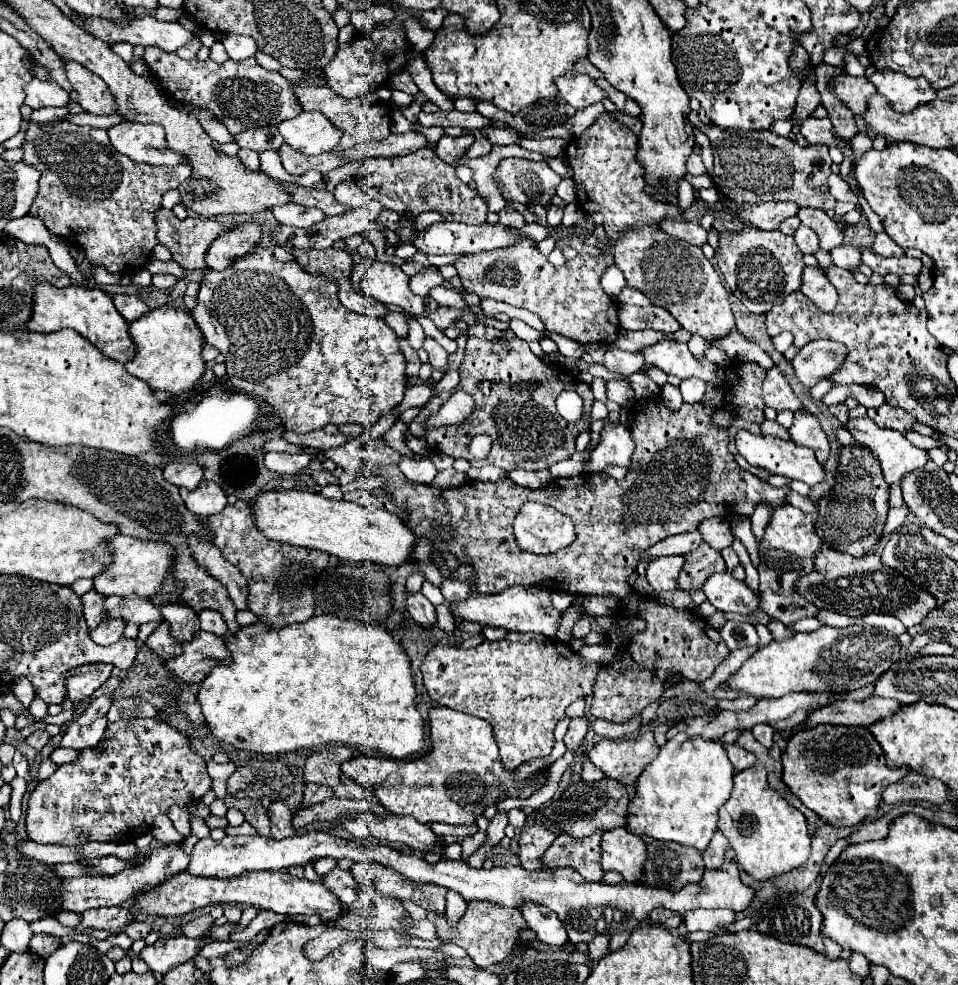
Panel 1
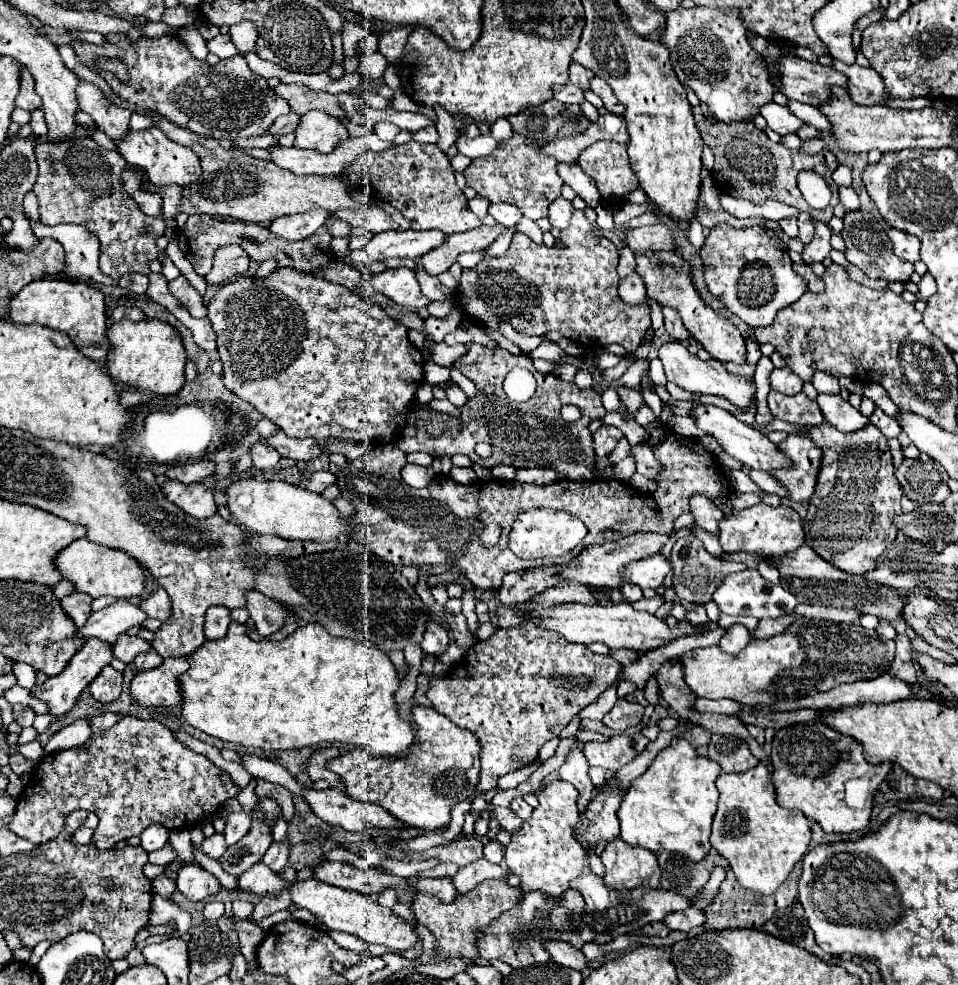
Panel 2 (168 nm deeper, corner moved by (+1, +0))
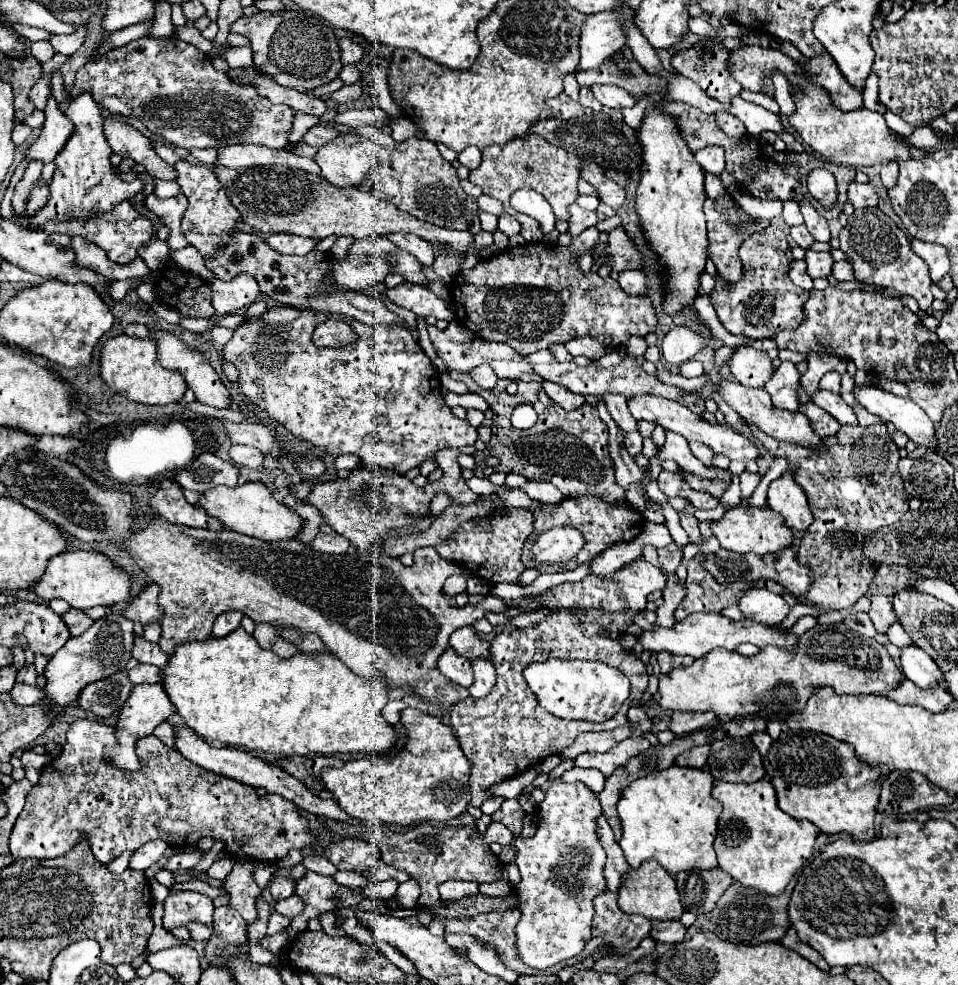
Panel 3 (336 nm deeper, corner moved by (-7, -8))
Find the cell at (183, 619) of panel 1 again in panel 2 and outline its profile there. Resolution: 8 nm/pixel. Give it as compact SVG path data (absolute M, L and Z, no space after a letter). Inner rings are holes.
M162 587L156 593L152 593L146 601L142 601L140 607L148 615L142 625L150 631L158 631L160 625L172 617L172 605L170 605L170 599Z

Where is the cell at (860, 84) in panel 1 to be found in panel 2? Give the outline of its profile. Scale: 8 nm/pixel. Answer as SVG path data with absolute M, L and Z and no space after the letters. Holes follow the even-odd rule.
M782 55L778 69L782 73L780 91L794 101L808 105L824 105L832 99L830 89L834 85L846 87L848 79L834 67L824 67L820 63L808 63L796 55Z

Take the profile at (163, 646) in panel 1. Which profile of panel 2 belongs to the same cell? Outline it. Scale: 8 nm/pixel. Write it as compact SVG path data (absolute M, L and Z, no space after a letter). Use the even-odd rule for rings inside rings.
M150 649L148 653L140 653L136 659L134 659L134 663L136 663L136 667L138 667L138 671L146 671L146 669L154 669L154 667L158 667L158 665L162 665L162 657L158 655L158 651L156 649Z

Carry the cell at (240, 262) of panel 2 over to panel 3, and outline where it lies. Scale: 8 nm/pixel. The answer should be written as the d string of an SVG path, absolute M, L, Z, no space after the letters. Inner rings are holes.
M242 275L238 279L232 279L230 283L212 281L210 287L216 315L228 315L238 309L250 307L260 295L258 285L254 283L254 279L250 279L250 275Z

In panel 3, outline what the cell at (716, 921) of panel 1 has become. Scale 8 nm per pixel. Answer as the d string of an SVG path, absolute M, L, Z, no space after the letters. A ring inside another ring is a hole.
M658 921L652 925L650 937L656 943L678 943L686 935L686 927L680 921Z

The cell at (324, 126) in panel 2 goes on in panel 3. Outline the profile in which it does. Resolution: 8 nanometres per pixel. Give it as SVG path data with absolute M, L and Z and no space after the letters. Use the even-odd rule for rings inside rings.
M340 133L332 143L318 149L314 161L322 169L322 177L336 185L336 187L360 187L366 181L366 175L378 165L378 157L374 155L376 143L372 143L368 137L358 133Z

